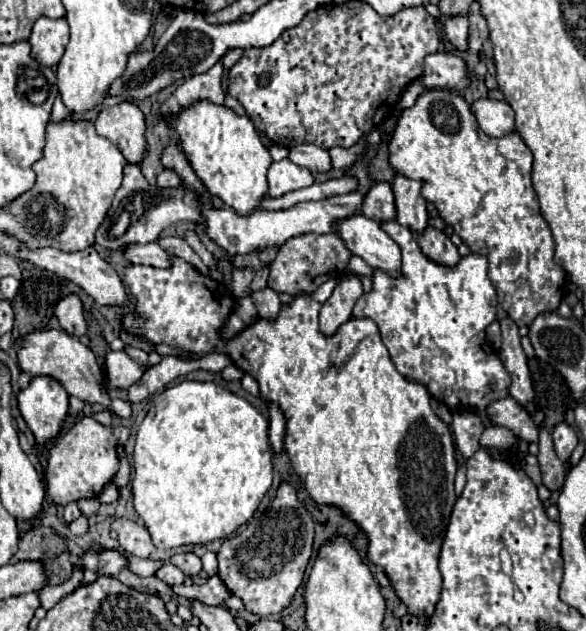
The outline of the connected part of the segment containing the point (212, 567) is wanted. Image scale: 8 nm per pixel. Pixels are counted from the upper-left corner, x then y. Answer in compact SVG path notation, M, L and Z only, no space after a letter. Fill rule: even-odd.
M206 551L202 555L202 567L204 567L204 573L210 577L210 575L216 575L218 573L218 559L216 559L216 553L212 551Z

